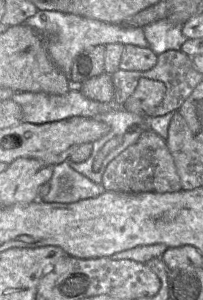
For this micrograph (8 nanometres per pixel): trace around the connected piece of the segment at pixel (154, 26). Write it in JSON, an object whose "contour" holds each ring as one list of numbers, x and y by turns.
{"contour":[[161,19,142,27,148,46,156,55,168,50,180,50,187,38,181,32,182,25]]}

